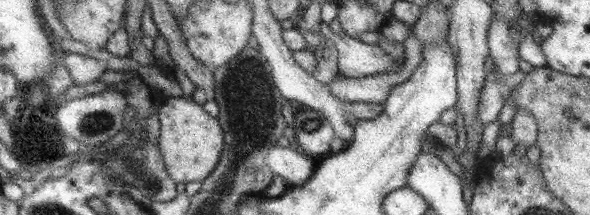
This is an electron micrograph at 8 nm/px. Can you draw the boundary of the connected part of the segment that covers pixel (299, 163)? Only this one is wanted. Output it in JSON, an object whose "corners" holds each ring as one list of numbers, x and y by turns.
{"corners":[[278,144,270,146,264,161,274,175,280,175,286,180,286,189,304,184,316,166,313,158]]}

